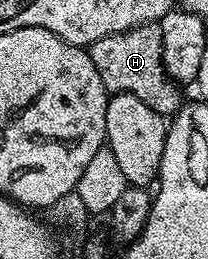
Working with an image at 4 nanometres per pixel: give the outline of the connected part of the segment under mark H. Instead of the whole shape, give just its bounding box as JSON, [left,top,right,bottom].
[87,24,182,118]

